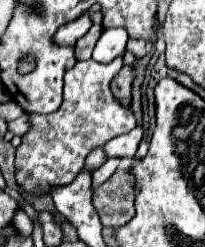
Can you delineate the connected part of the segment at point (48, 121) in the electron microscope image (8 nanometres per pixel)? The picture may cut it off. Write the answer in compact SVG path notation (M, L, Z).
M122 55L108 65L92 59L78 61L64 75L64 101L60 109L50 115L32 115L34 127L22 137L22 145L16 149L16 183L24 193L50 195L50 189L72 183L92 149L136 127L132 107L122 105L110 91L110 81L118 69L122 69Z

